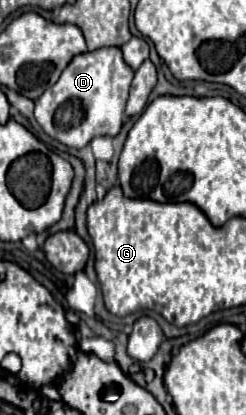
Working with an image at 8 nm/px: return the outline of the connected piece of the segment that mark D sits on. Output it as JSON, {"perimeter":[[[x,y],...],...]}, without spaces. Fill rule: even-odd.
{"perimeter":[[[98,48],[78,54],[62,76],[36,100],[36,122],[42,130],[68,148],[84,148],[96,136],[116,136],[124,124],[124,108],[134,70],[124,62],[120,48]]]}

